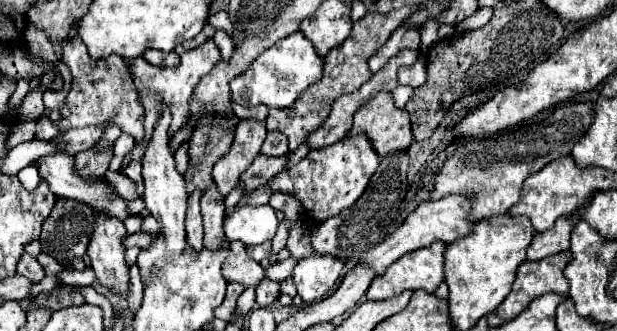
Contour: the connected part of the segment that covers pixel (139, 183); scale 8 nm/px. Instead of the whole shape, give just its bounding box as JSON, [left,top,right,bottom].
[126,163,144,197]

